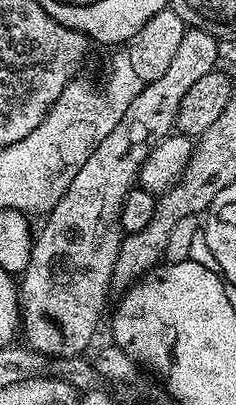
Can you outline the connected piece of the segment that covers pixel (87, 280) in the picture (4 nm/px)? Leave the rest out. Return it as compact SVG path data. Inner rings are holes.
M188 29L184 33L184 37L180 37L180 45L176 45L176 53L172 57L172 61L166 63L164 73L156 81L145 84L142 92L128 105L128 113L124 113L124 117L120 117L120 125L110 127L108 137L104 137L104 141L100 141L100 145L96 145L96 149L92 153L92 157L88 157L88 161L84 161L84 165L80 169L80 173L76 173L76 177L72 177L72 185L68 185L68 189L60 197L60 201L56 201L56 205L48 212L46 218L46 228L34 240L34 248L30 250L30 260L25 271L20 276L20 331L26 340L25 346L31 351L38 352L39 355L51 356L56 359L72 358L81 356L94 339L94 334L98 331L98 322L102 319L102 310L106 307L106 294L111 294L112 273L116 267L116 257L120 253L120 245L124 238L122 230L122 207L126 204L126 198L130 192L135 190L136 184L139 182L139 175L143 167L145 159L152 153L158 143L168 138L175 130L178 120L178 110L180 109L180 101L184 101L184 93L188 93L188 89L192 89L192 85L196 85L196 81L200 81L200 77L207 75L209 71L215 70L219 66L218 57L218 39L205 29Z

